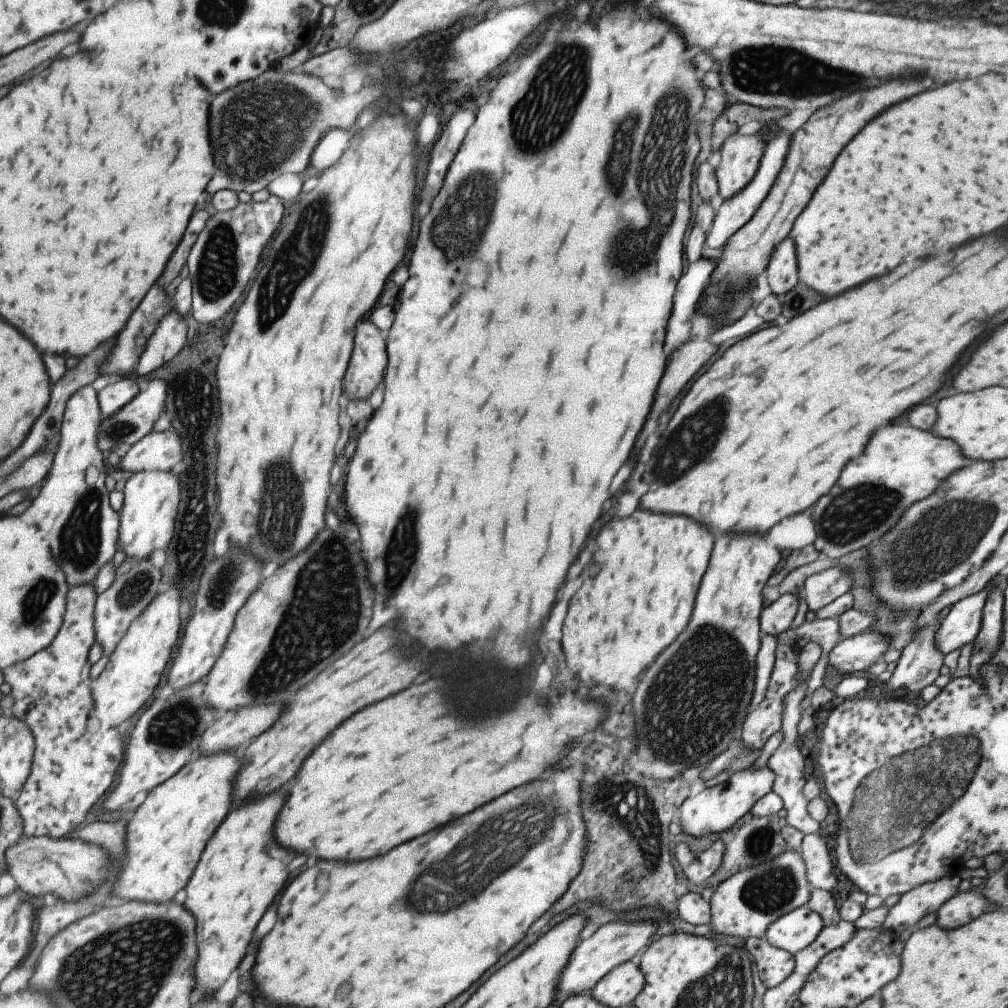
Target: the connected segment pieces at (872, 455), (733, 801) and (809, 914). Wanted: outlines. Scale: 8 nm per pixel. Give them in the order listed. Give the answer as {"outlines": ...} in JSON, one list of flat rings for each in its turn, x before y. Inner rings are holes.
{"outlines":[[[885,426,877,430,863,456,851,460,833,488,817,500,813,508,816,539,812,544,829,558,839,558,852,550,877,542,914,502,927,498,950,473,966,464,957,444,911,426]],[[767,765,761,768,751,766,739,769,730,774,725,782,705,787,694,796,688,796,679,807,674,830,692,837,703,837,712,832,730,830,743,814,750,812,750,808,759,797,771,791,773,781,773,771]],[[805,904,775,919,763,938,770,945,794,955,813,942,823,927,821,917]]]}

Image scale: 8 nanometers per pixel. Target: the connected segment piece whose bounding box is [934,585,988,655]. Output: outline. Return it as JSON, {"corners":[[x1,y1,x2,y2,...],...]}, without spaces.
{"corners":[[988,586,979,592,952,604,947,615,937,624,934,636,936,647,945,655,964,644,971,644,980,629,984,602,988,597]]}

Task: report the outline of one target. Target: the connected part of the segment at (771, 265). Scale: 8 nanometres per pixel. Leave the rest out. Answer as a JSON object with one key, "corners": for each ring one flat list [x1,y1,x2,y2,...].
{"corners":[[789,236,785,237,773,251,765,267,765,280,771,294,781,296,798,282,795,247]]}

